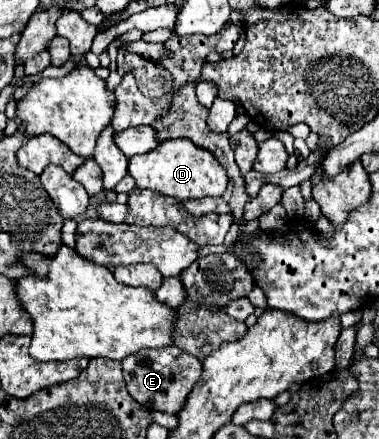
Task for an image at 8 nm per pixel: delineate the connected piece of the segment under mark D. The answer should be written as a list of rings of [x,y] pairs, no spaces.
[[[187,138],[161,142],[155,150],[129,158],[129,174],[135,178],[139,188],[149,188],[181,202],[189,198],[223,196],[229,182],[227,172],[221,168],[219,160],[209,150],[195,146]]]

